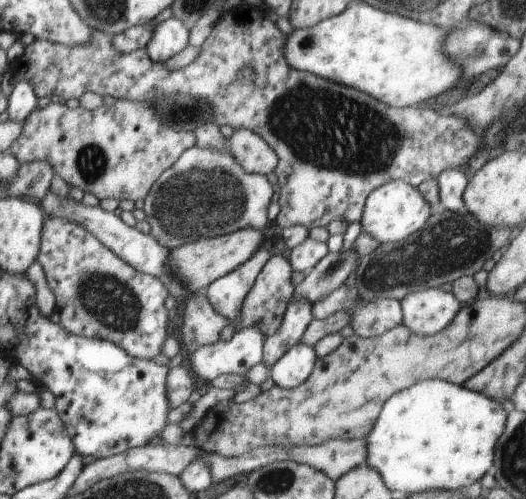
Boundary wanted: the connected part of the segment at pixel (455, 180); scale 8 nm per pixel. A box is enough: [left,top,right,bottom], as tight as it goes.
[438,168,470,211]

